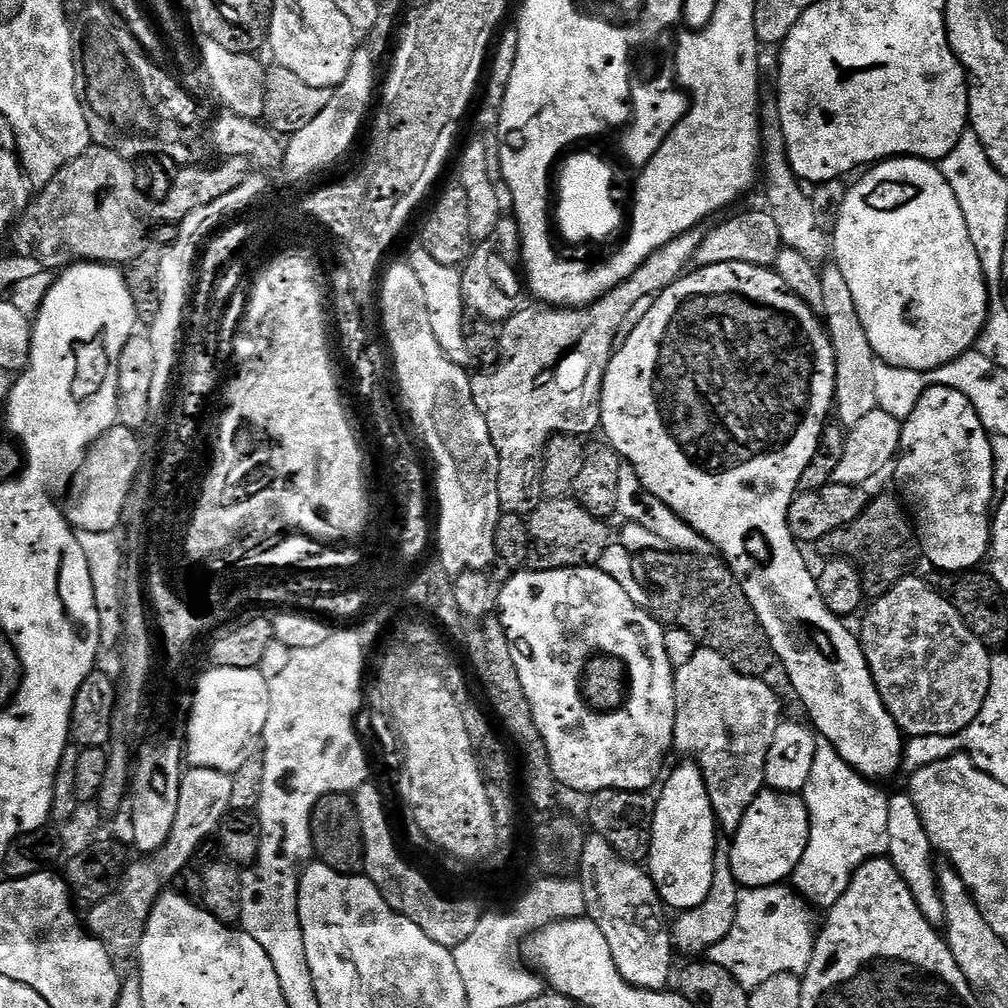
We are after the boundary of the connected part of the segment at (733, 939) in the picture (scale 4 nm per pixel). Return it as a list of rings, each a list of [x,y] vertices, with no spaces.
[[[784,884],[741,887],[734,926],[726,938],[706,953],[709,963],[728,970],[749,992],[778,974],[790,973],[803,977],[812,961],[818,935],[815,911],[798,892],[796,894],[786,887]]]

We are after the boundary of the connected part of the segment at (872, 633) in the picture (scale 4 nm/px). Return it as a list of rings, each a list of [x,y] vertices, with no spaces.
[[[916,574],[905,576],[893,588],[889,588],[883,596],[877,596],[871,602],[872,605],[870,605],[871,603],[867,605],[867,608],[869,607],[868,613],[866,613],[867,608],[863,613],[863,616],[865,615],[864,625],[858,628],[860,645],[866,654],[866,662],[870,666],[874,686],[882,698],[886,710],[890,710],[890,718],[894,718],[894,722],[899,726],[901,733],[908,738],[923,738],[925,736],[956,736],[962,730],[966,730],[966,726],[970,726],[974,722],[974,718],[978,718],[978,714],[986,702],[986,694],[990,690],[990,666],[992,665],[993,653],[990,651],[989,645],[981,637],[973,634],[970,626],[966,626],[966,622],[960,617],[960,612],[943,594],[933,585],[931,588],[926,581],[919,580]]]

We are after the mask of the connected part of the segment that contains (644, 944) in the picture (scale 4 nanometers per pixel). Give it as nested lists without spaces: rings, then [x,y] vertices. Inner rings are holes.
[[[591,833],[585,837],[583,854],[580,855],[580,871],[578,873],[578,879],[580,884],[583,886],[583,898],[586,899],[586,916],[587,919],[592,920],[602,934],[606,937],[606,942],[610,945],[611,957],[614,958],[614,964],[618,967],[618,972],[622,974],[622,978],[626,982],[630,982],[632,986],[638,989],[650,989],[652,991],[663,991],[669,984],[667,984],[671,974],[673,977],[674,968],[672,972],[672,956],[676,954],[675,945],[672,943],[672,933],[668,918],[665,918],[664,912],[666,908],[663,900],[660,899],[656,887],[653,884],[652,877],[647,871],[637,864],[632,864],[626,859],[622,859],[620,855],[614,850],[613,846],[605,840],[600,834]]]

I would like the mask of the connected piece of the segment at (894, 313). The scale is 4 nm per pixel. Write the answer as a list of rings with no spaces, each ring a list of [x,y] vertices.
[[[893,158],[869,167],[861,176],[864,177],[856,185],[853,183],[849,187],[846,202],[842,202],[842,214],[838,214],[838,226],[830,236],[831,255],[838,270],[842,270],[846,283],[850,285],[854,306],[858,306],[858,318],[866,330],[866,338],[870,338],[870,346],[877,361],[895,368],[932,372],[973,351],[976,340],[984,328],[988,317],[988,283],[984,277],[982,262],[978,262],[978,250],[974,250],[974,242],[970,242],[970,230],[966,230],[966,218],[962,218],[962,206],[958,206],[958,198],[954,198],[954,190],[950,190],[950,182],[946,182],[946,178],[935,163],[915,158]]]

